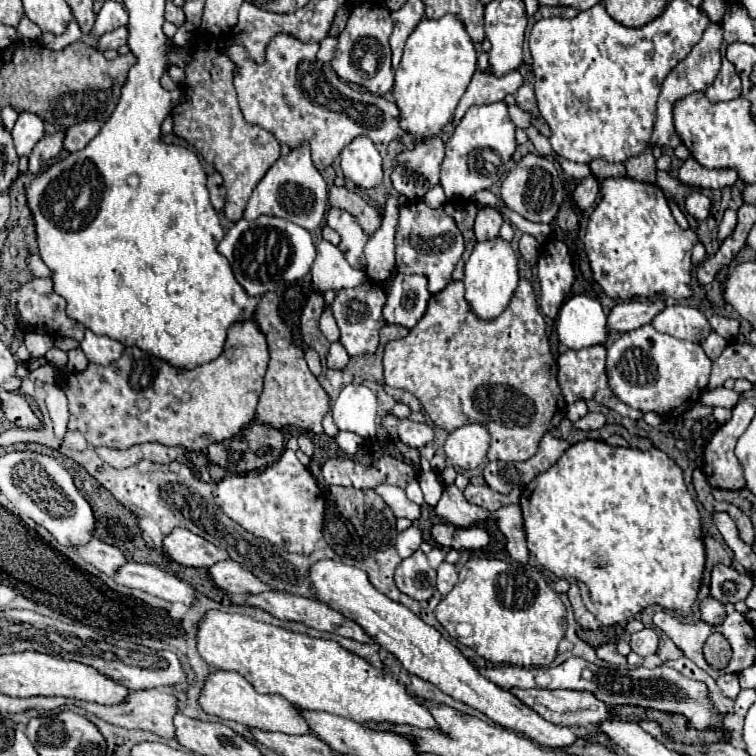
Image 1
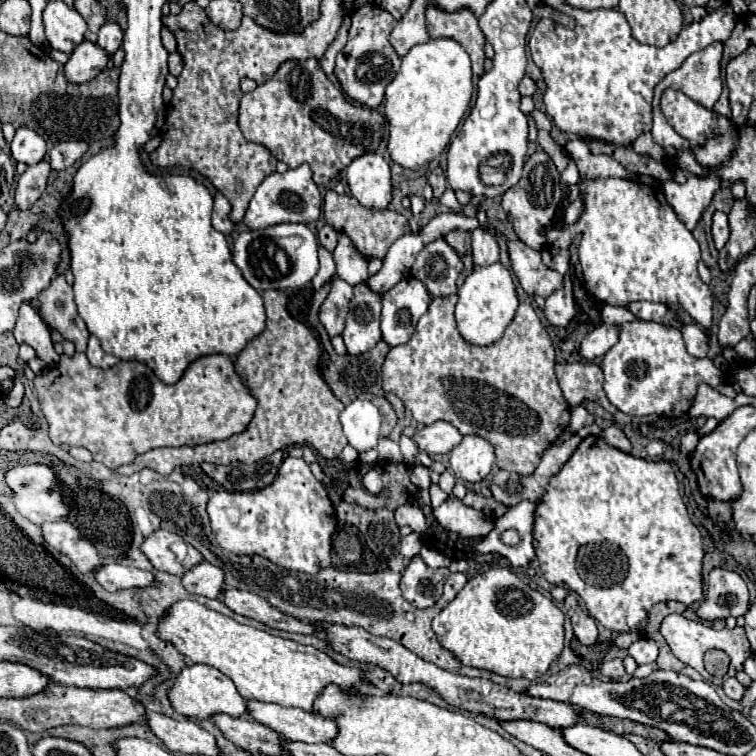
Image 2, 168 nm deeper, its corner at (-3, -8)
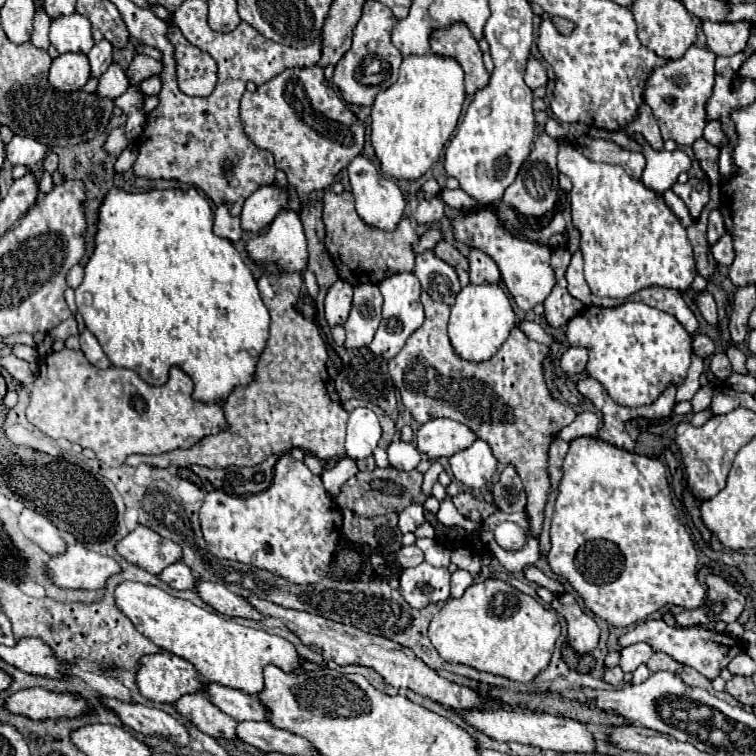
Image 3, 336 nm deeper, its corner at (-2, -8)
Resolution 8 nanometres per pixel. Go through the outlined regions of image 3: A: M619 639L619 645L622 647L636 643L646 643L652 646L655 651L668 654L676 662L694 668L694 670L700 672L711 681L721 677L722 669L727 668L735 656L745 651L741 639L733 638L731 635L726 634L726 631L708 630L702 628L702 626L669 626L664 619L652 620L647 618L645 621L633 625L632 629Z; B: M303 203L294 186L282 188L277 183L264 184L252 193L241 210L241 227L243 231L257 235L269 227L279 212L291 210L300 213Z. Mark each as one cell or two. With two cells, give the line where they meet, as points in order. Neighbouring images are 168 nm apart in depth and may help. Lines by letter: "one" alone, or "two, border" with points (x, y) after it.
A: one
B: one

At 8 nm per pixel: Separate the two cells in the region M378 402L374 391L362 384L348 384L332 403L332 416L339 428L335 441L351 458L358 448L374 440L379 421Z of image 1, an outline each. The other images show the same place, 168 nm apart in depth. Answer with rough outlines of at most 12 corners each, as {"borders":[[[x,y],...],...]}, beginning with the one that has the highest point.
{"borders":[[[348,384],[332,403],[340,431],[374,440],[374,391]],[[339,430],[335,441],[351,458],[367,443],[353,432]]]}

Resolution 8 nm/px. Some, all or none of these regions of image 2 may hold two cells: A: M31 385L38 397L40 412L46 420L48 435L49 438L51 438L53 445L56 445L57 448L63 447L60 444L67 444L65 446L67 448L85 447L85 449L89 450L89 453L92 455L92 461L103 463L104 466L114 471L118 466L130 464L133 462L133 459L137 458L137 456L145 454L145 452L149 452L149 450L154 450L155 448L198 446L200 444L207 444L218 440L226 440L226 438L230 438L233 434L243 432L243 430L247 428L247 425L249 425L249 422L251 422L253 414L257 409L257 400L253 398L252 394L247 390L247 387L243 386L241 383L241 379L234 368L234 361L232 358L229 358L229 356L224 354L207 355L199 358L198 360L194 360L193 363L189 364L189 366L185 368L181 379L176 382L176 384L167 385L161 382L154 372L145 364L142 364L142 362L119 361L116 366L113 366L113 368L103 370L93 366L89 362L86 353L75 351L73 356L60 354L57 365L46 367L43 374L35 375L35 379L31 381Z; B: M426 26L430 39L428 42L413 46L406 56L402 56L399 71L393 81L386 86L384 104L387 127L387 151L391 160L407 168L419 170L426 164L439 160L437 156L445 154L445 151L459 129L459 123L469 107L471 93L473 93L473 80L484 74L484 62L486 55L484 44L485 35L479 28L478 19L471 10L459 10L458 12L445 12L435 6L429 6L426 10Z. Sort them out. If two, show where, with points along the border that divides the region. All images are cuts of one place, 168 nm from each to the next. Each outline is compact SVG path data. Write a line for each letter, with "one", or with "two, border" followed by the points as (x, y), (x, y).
A: one
B: two, border (430, 39), (451, 37), (457, 41), (468, 55), (471, 73), (475, 77)

